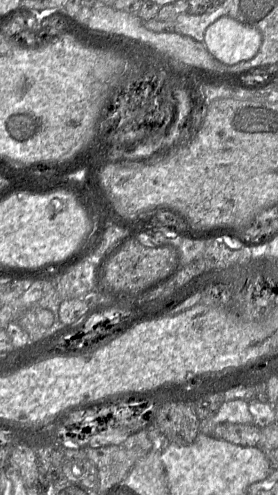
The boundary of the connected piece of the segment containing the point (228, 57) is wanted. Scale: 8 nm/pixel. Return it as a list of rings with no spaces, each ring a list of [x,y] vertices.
[[[222,16],[204,33],[204,46],[219,62],[235,65],[252,59],[262,44],[261,33],[228,16]]]

